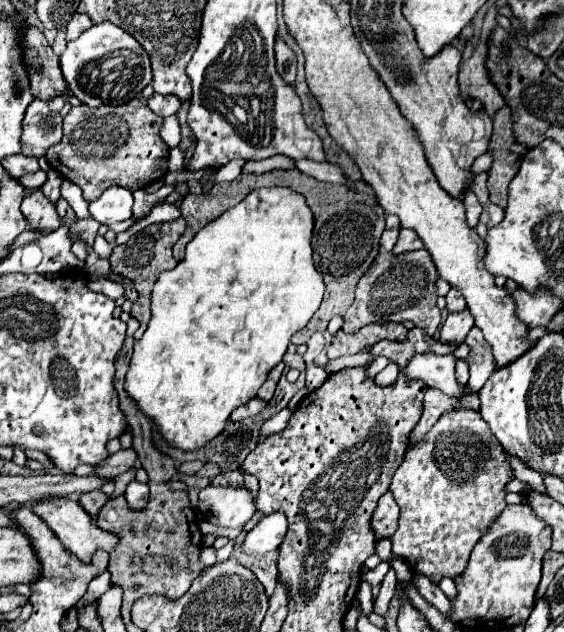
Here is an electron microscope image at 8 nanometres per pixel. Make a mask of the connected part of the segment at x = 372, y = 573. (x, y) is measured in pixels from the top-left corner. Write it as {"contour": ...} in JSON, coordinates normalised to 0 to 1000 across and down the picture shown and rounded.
{"contour":[[[676,889],[668,899],[654,902],[654,908],[644,908],[644,918],[651,918],[658,927],[668,927],[683,915],[686,902],[690,902],[690,889]]]}

